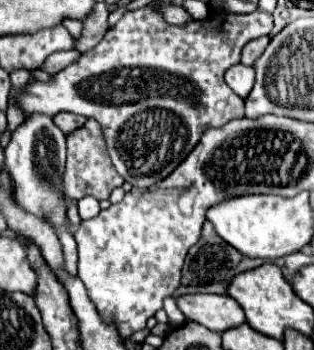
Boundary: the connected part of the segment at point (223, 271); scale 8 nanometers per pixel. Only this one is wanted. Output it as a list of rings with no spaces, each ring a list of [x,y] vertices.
[[[207,220],[199,242],[189,248],[183,264],[181,284],[203,286],[229,280],[233,268],[241,262],[241,258],[243,254],[227,244],[223,238],[219,238],[213,224]]]

